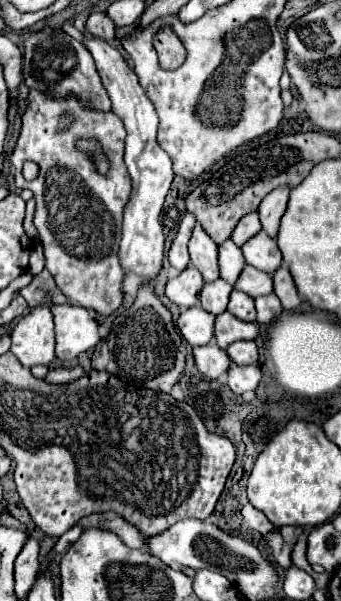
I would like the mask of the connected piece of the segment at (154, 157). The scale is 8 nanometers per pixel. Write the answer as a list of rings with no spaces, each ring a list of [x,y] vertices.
[[[88,32],[84,34],[82,44],[86,46],[86,50],[90,50],[96,62],[96,70],[112,100],[112,112],[124,122],[124,128],[128,132],[124,164],[132,178],[132,194],[124,210],[124,234],[120,242],[120,262],[126,272],[134,272],[142,280],[154,280],[154,276],[160,270],[162,258],[164,258],[164,234],[160,226],[160,212],[164,206],[164,198],[170,190],[170,184],[174,180],[172,160],[156,142],[156,128],[158,128],[156,110],[150,104],[150,98],[146,96],[146,92],[140,88],[138,76],[126,64],[122,54],[116,48],[112,48],[106,40],[90,36]]]

